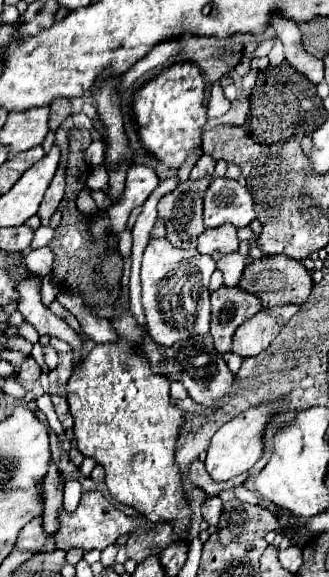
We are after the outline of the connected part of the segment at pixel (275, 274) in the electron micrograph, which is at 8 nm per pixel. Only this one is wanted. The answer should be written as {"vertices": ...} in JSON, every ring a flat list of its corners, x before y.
{"vertices":[[270,255,270,257,260,257,248,263,242,271,242,279,238,287,256,295,264,307,276,307,276,305,286,305,286,303,302,305,312,291,312,277,300,261,290,259,286,255]]}

